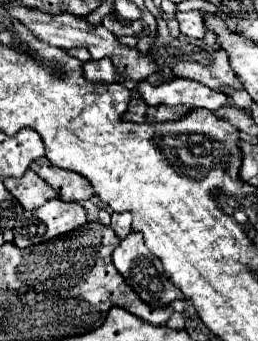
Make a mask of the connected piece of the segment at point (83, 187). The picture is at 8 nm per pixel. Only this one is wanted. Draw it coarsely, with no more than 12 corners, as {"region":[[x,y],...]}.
{"region":[[46,157],[34,169],[62,201],[94,197],[86,177],[54,167]]}

